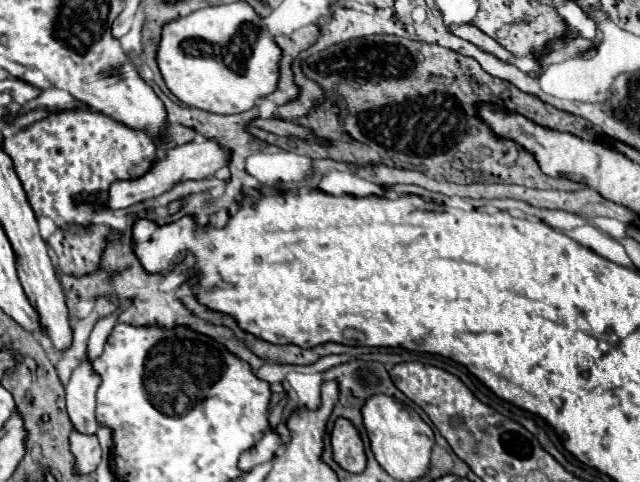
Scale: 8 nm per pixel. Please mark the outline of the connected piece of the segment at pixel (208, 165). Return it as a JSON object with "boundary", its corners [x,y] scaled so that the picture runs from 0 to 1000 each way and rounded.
{"boundary":[[[317,288],[317,293],[298,293],[270,309],[261,309],[255,317],[255,326],[245,326],[242,338],[236,342],[236,351],[214,371],[195,371],[195,376],[180,376],[173,380],[170,396],[167,396],[167,421],[164,434],[177,438],[177,434],[198,434],[208,421],[217,417],[230,417],[239,409],[248,409],[252,400],[270,392],[277,380],[295,376],[295,371],[323,371],[333,367],[345,346],[352,346],[358,334],[358,317],[352,317],[336,293],[330,288]]]}

